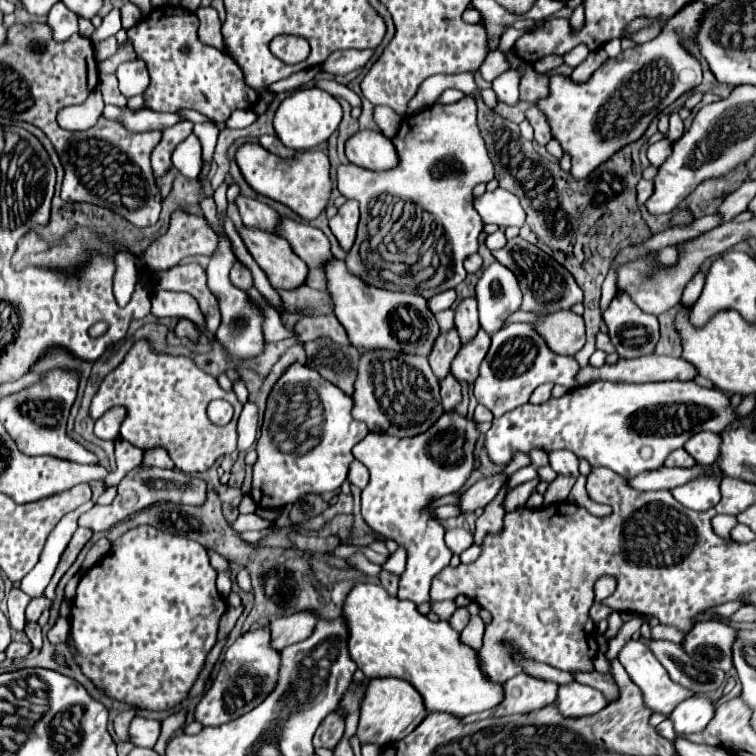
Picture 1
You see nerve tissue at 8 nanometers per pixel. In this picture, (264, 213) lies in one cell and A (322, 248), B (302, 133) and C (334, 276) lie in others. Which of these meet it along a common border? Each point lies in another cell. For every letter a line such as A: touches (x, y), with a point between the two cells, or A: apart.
A: touches (277, 224)
B: apart
C: apart

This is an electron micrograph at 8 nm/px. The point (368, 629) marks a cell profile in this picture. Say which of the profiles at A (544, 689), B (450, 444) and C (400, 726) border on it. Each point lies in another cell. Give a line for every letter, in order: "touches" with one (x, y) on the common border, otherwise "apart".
A: touches (502, 694)
B: touches (406, 599)
C: touches (408, 682)

